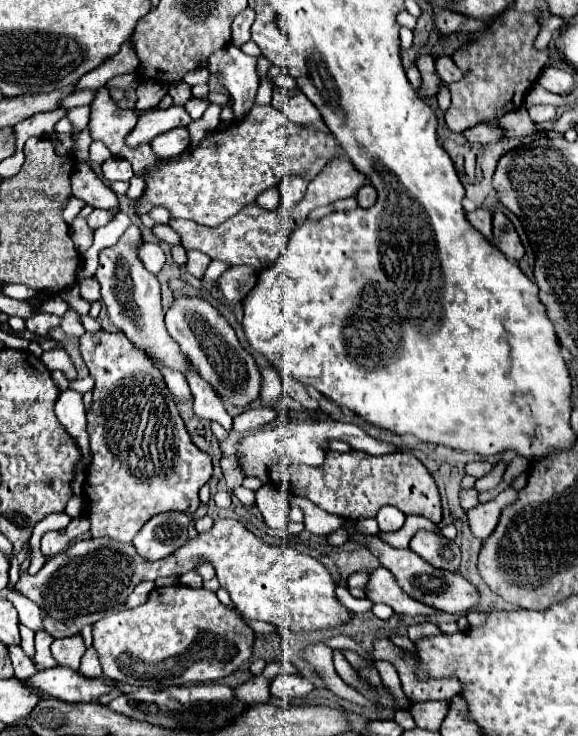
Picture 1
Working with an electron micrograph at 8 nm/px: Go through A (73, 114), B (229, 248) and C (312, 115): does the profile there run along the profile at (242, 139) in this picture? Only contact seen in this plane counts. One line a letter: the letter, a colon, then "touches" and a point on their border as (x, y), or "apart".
A: touches (89, 116)
B: touches (210, 225)
C: touches (293, 121)

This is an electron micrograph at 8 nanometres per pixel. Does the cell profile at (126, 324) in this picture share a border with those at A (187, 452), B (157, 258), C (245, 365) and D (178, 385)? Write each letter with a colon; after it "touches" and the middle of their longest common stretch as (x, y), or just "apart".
A: touches (135, 344)
B: touches (143, 262)
C: touches (174, 340)
D: touches (169, 366)

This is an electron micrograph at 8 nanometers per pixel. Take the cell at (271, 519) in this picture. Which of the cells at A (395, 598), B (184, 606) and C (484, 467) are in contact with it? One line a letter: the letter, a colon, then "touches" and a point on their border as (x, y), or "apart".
A: apart
B: apart
C: apart

